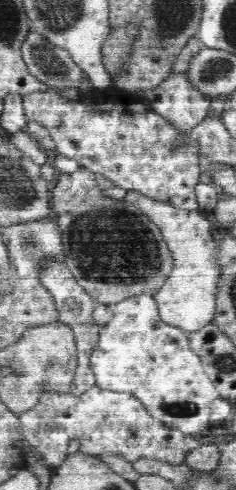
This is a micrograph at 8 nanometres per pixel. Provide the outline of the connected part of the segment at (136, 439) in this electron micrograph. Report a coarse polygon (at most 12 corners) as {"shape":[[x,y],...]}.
{"shape":[[97,385],[42,392],[23,438],[55,468],[78,451],[184,462],[214,441]]}

